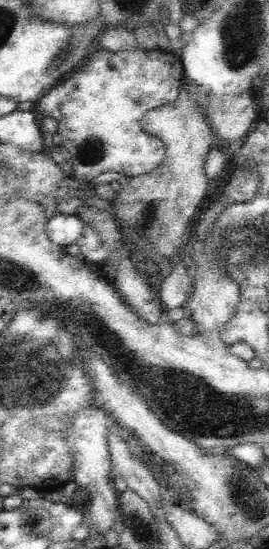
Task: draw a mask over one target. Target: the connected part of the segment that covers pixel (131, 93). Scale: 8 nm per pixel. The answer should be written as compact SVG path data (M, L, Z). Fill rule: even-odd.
M96 46L71 77L49 89L47 95L43 95L41 101L37 103L40 113L58 121L56 132L69 152L73 166L70 175L76 179L91 181L107 171L135 177L159 167L163 163L165 146L159 138L143 131L140 121L146 111L173 103L177 99L183 77L185 76L182 58L173 49L168 51L157 47L153 51L147 51L135 47L109 51L102 46Z

